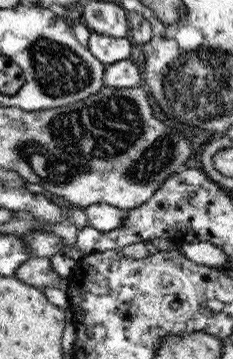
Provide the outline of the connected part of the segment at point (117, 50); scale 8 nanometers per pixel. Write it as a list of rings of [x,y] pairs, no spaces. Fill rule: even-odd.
[[[91,31],[86,48],[104,65],[131,59],[132,46],[129,38],[114,38]]]

